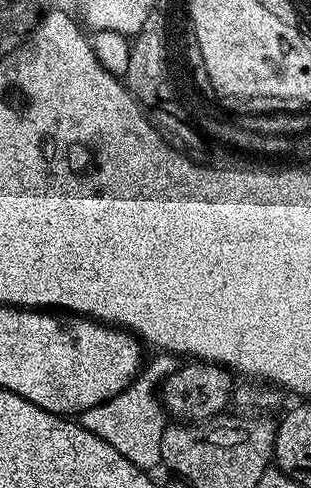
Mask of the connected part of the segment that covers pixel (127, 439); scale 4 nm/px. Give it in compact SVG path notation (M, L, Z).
M158 352L144 364L139 376L123 392L119 392L113 399L96 407L87 408L79 415L80 425L87 431L93 432L99 439L104 439L111 447L116 448L125 459L139 469L149 471L153 466L161 463L160 445L161 435L167 426L167 415L157 392L165 378L180 366L176 354Z

